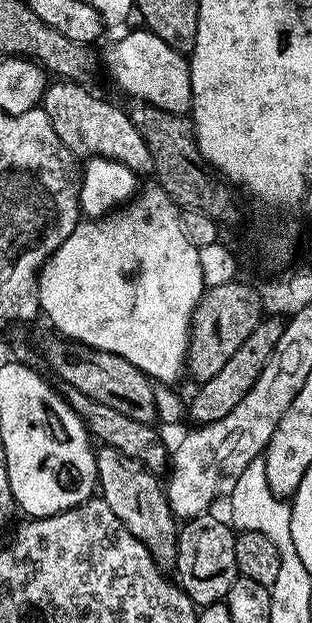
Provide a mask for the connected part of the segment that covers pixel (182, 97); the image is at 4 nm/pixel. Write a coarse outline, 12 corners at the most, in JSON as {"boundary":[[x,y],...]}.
{"boundary":[[137,27],[105,53],[137,102],[187,114],[189,58]]}

